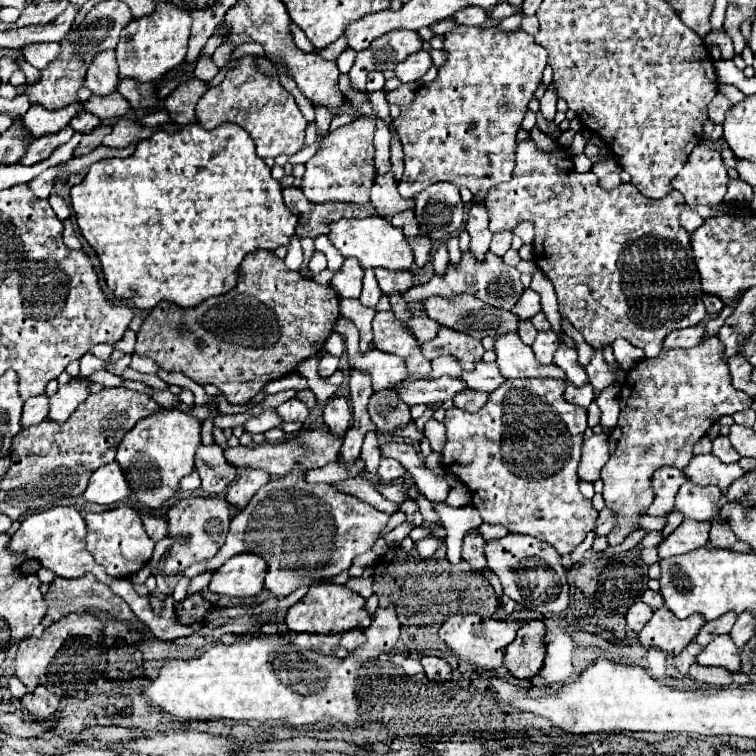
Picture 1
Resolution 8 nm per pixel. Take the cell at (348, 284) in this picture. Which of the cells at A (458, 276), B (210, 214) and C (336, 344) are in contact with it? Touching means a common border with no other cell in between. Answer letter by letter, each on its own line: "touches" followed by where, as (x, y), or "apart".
A: apart
B: apart
C: apart

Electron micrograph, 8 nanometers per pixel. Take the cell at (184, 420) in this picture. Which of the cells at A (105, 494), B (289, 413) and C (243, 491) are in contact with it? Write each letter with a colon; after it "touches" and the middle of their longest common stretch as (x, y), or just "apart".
A: touches (126, 476)
B: apart
C: apart

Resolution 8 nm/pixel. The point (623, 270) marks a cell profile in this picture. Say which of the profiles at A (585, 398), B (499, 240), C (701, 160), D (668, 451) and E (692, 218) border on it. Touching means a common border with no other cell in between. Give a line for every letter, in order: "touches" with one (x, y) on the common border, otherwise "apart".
A: touches (592, 388)
B: touches (502, 231)
C: touches (681, 195)
D: touches (653, 356)
E: touches (681, 225)

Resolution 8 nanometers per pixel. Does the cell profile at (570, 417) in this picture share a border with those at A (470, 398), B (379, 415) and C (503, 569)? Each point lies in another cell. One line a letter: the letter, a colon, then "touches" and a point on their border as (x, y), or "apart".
A: touches (470, 411)
B: apart
C: touches (538, 539)

